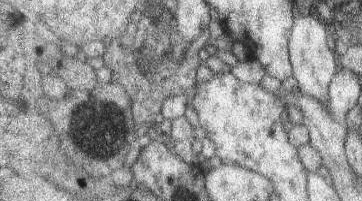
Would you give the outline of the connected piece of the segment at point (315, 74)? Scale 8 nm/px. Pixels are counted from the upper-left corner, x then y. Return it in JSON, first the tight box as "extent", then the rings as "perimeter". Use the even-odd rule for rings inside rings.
{"extent":[291,16,341,109],"perimeter":[[[298,16],[298,22],[292,33],[291,55],[295,67],[295,78],[298,81],[300,91],[310,97],[322,101],[328,109],[332,101],[331,87],[338,72],[338,61],[341,51],[331,37],[331,31],[326,22],[317,17]]]}

